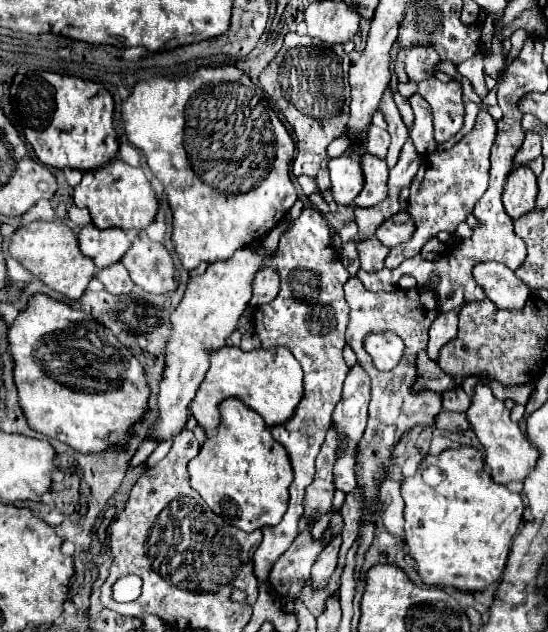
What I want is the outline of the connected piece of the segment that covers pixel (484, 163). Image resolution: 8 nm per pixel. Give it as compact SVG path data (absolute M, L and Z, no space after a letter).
M480 112L474 128L460 142L449 150L434 152L424 156L418 174L410 184L410 204L408 212L416 224L416 232L404 244L398 244L386 256L386 266L398 266L406 258L420 254L422 246L430 236L436 236L442 230L454 232L460 222L472 212L474 204L488 190L488 170L490 170L490 152L496 136L496 120L488 112Z

